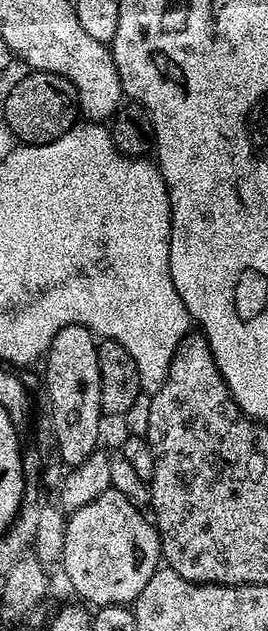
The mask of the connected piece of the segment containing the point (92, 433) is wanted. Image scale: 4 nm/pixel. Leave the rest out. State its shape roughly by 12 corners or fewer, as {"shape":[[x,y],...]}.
{"shape":[[62,326],[44,388],[59,459],[86,461],[100,444],[97,337]]}

